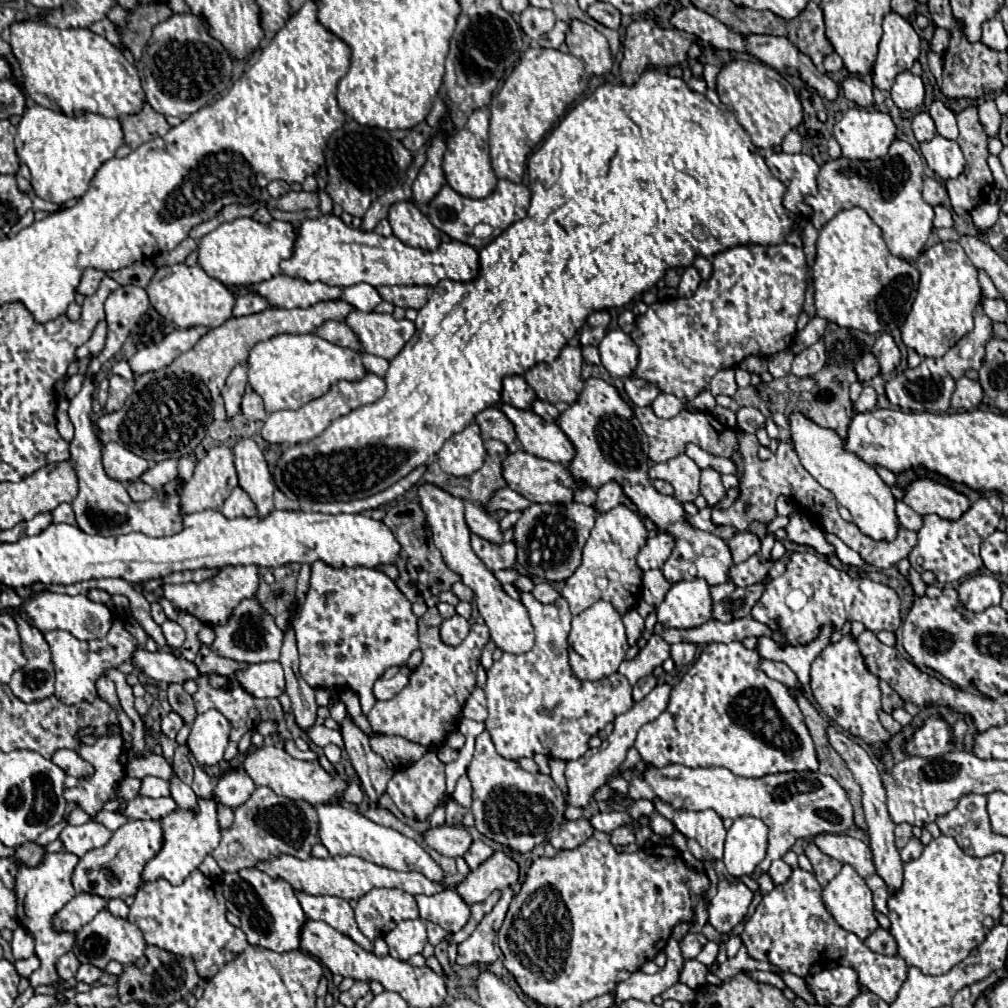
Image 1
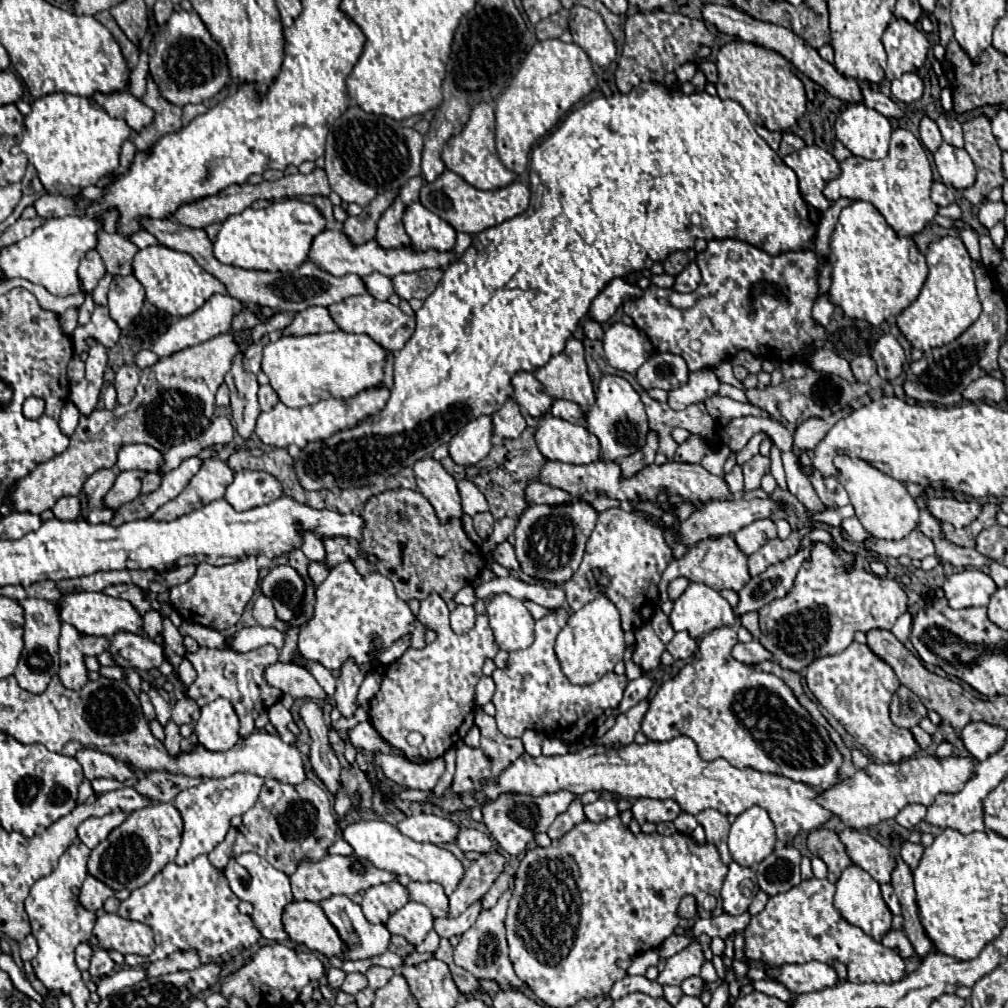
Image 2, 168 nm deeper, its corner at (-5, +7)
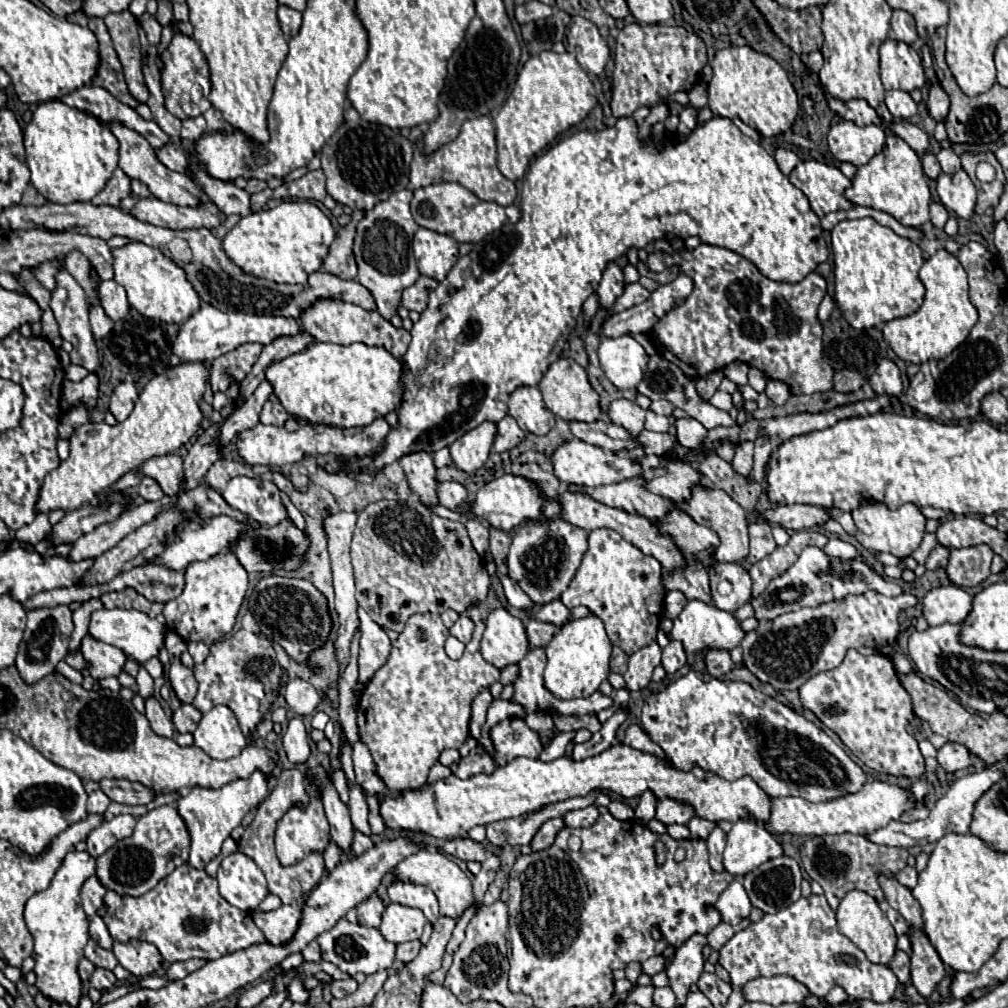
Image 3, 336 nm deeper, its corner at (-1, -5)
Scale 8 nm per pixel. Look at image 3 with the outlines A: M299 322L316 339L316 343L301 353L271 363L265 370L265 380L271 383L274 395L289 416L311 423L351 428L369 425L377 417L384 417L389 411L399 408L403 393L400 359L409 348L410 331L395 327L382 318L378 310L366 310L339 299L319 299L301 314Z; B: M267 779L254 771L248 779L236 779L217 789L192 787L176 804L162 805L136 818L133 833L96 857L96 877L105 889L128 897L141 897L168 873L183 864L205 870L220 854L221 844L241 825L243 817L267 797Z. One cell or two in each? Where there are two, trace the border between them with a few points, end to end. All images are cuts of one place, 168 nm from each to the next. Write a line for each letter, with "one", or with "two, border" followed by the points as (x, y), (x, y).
A: two, border (316, 342), (325, 341), (346, 345), (360, 341), (370, 346), (382, 346), (399, 360)
B: two, border (175, 805), (176, 811), (188, 832), (189, 845), (186, 863)

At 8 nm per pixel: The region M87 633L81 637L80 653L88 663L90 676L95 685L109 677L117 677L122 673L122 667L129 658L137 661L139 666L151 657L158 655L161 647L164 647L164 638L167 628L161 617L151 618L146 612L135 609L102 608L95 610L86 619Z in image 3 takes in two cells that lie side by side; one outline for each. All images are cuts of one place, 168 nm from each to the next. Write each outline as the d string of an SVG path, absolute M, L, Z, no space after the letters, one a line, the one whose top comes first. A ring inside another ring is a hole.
M103 607L101 610L93 611L86 622L88 624L87 633L90 637L125 651L125 654L137 661L139 666L143 666L143 663L151 657L157 656L161 647L164 647L166 625L161 617L151 618L146 612L135 609Z
M85 633L81 640L80 653L88 663L88 670L95 685L99 685L104 679L117 677L122 673L122 667L129 661L129 655L125 654L125 651L114 645L97 641L88 633Z

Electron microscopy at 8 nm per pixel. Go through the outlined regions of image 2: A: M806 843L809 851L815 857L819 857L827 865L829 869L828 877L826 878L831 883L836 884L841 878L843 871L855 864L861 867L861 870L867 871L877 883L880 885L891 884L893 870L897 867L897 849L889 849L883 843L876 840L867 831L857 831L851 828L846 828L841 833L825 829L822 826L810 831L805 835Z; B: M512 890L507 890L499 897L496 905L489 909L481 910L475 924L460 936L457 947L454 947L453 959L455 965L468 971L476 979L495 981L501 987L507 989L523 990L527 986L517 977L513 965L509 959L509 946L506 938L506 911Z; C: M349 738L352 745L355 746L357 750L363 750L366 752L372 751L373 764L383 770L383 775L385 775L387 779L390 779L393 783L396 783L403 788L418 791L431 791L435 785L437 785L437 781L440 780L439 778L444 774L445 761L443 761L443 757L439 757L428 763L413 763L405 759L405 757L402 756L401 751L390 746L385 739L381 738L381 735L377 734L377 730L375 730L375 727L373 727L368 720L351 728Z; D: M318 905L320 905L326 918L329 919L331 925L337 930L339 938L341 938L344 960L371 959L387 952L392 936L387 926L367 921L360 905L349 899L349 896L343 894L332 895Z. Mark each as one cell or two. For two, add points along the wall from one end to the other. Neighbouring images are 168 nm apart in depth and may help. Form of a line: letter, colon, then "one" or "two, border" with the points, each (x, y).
A: two, border (838, 833), (849, 858), (854, 863)
B: one
C: two, border (373, 752), (381, 750), (401, 755)
D: one

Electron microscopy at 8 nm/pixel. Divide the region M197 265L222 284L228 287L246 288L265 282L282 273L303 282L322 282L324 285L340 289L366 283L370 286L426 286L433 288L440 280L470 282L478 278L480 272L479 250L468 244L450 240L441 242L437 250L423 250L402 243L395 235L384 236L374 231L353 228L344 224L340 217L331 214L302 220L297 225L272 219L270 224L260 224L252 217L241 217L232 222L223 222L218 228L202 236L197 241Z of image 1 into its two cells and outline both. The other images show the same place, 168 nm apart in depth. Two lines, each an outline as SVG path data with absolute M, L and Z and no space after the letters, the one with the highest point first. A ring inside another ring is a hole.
M331 214L302 220L295 225L296 240L291 258L281 260L282 274L303 282L322 282L340 289L366 283L370 286L426 286L433 288L440 280L470 282L480 272L479 250L450 240L437 250L423 250L402 243L395 235L384 236L374 231L353 228Z
M252 217L236 218L197 241L197 265L230 288L246 288L280 274L280 262L291 258L295 240L295 225L288 222L272 219L270 224L260 224Z

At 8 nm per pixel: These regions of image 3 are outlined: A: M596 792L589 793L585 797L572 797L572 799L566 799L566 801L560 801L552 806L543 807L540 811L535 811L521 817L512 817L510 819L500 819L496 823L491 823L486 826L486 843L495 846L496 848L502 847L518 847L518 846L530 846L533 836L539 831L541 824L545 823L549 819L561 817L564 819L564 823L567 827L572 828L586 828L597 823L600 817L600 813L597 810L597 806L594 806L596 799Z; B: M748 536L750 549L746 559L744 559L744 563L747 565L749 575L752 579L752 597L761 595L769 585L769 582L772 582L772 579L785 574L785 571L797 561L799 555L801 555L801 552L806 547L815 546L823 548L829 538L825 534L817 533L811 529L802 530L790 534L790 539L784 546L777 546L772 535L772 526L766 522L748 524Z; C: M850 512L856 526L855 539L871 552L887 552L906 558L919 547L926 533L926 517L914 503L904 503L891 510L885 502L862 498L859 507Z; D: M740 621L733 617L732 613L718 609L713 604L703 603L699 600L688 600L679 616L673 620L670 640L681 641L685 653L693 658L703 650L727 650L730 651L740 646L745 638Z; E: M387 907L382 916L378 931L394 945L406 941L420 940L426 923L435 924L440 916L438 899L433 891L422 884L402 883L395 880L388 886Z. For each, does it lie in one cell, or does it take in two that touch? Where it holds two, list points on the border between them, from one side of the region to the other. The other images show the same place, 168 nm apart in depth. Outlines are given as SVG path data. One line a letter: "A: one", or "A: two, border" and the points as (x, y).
A: two, border (593, 805), (589, 804), (583, 808), (569, 810), (561, 817)
B: two, border (778, 546), (759, 560), (747, 565)
C: one
D: one
E: two, border (388, 901), (417, 908), (428, 922)

